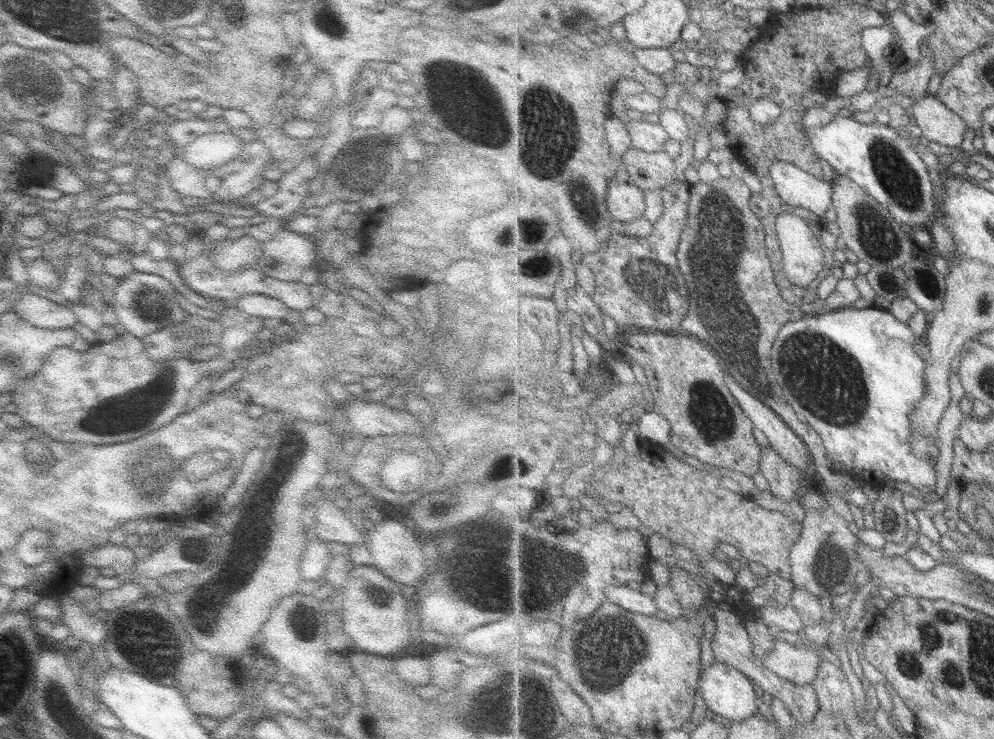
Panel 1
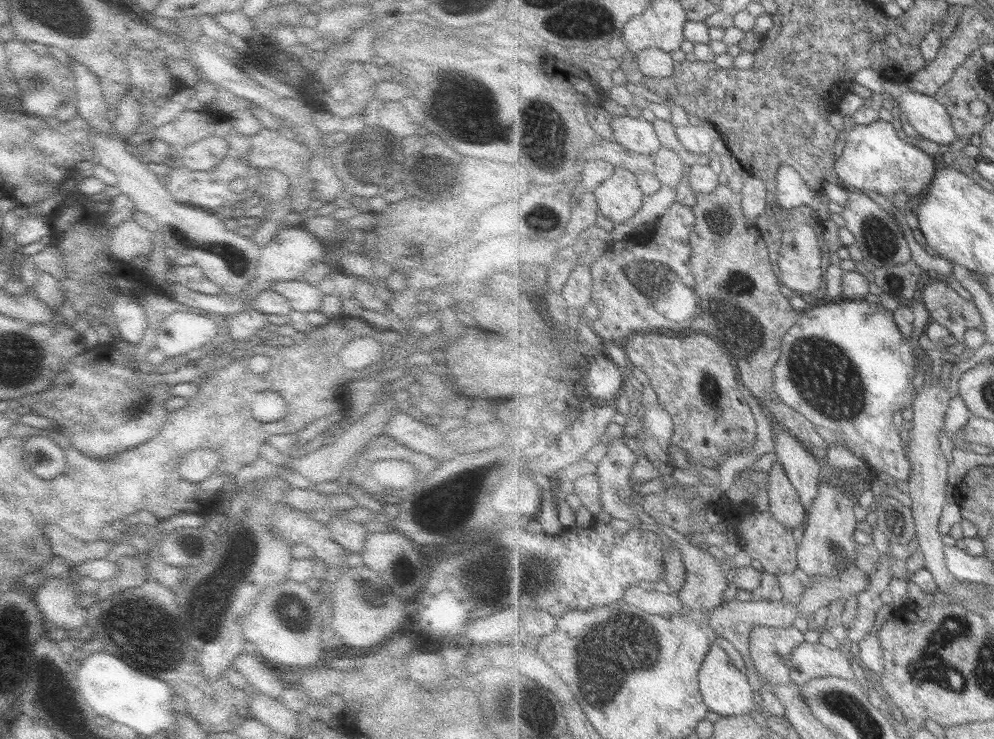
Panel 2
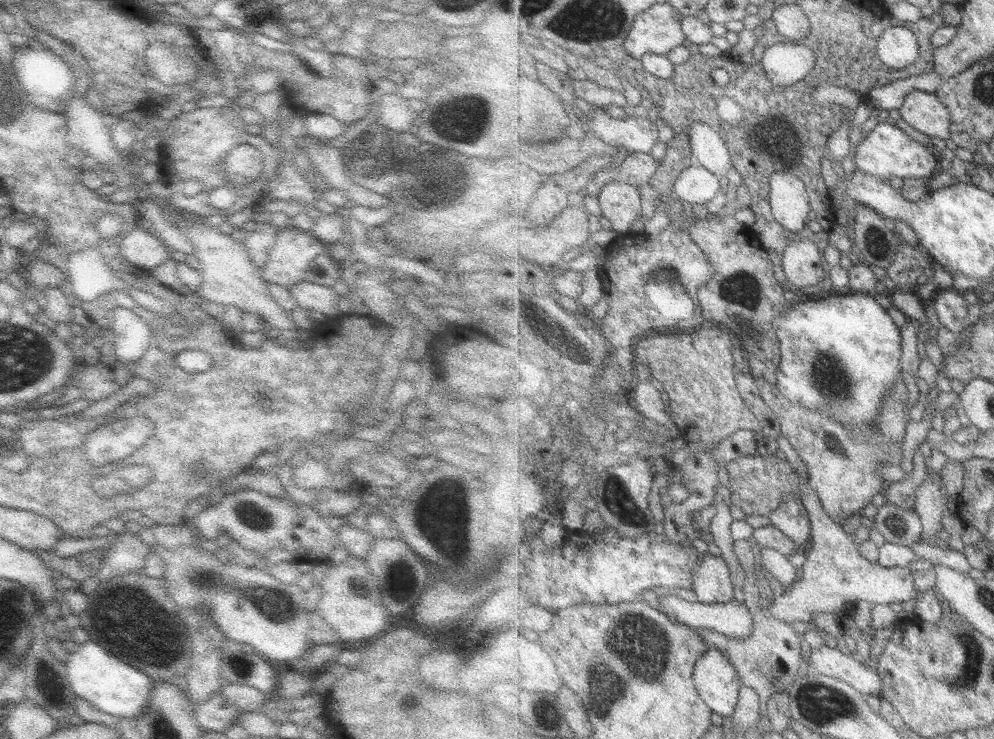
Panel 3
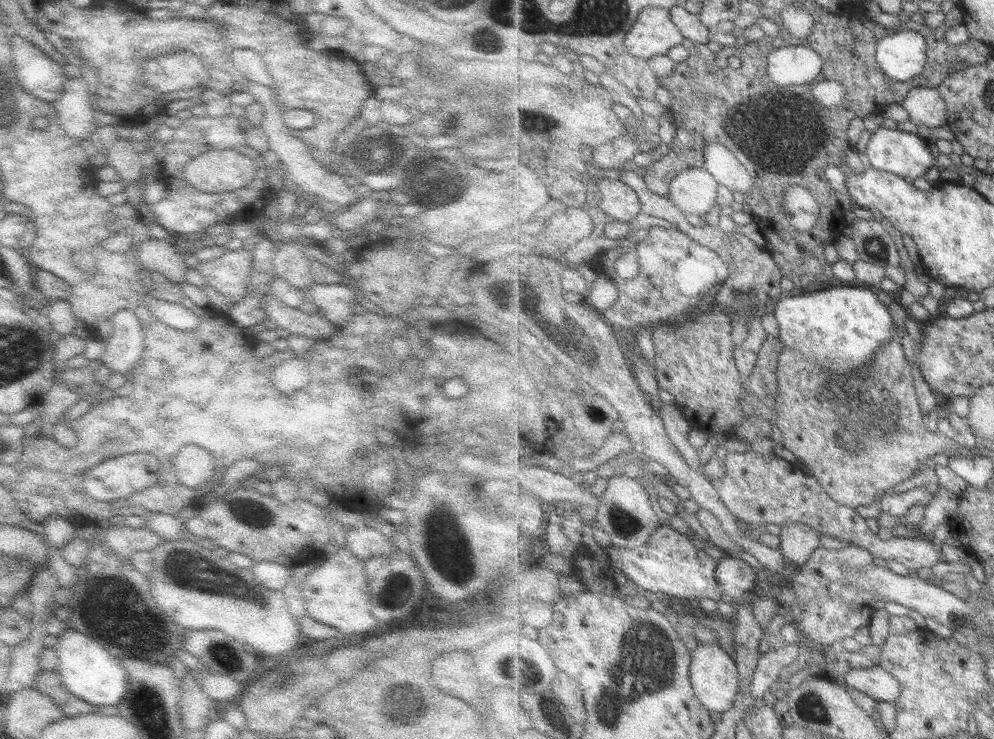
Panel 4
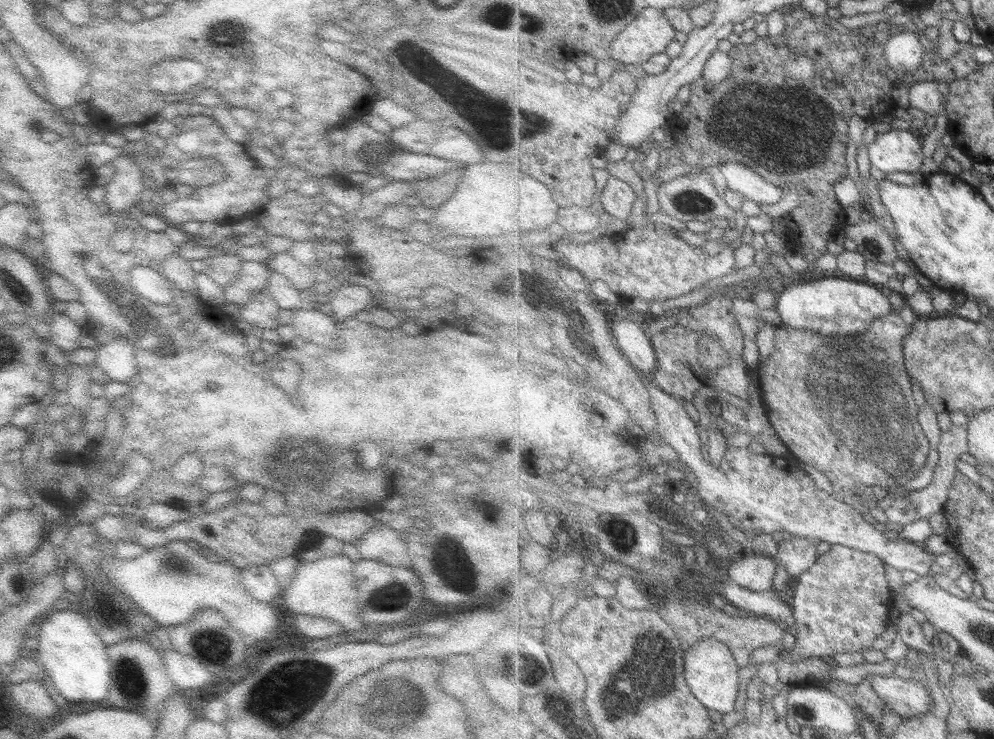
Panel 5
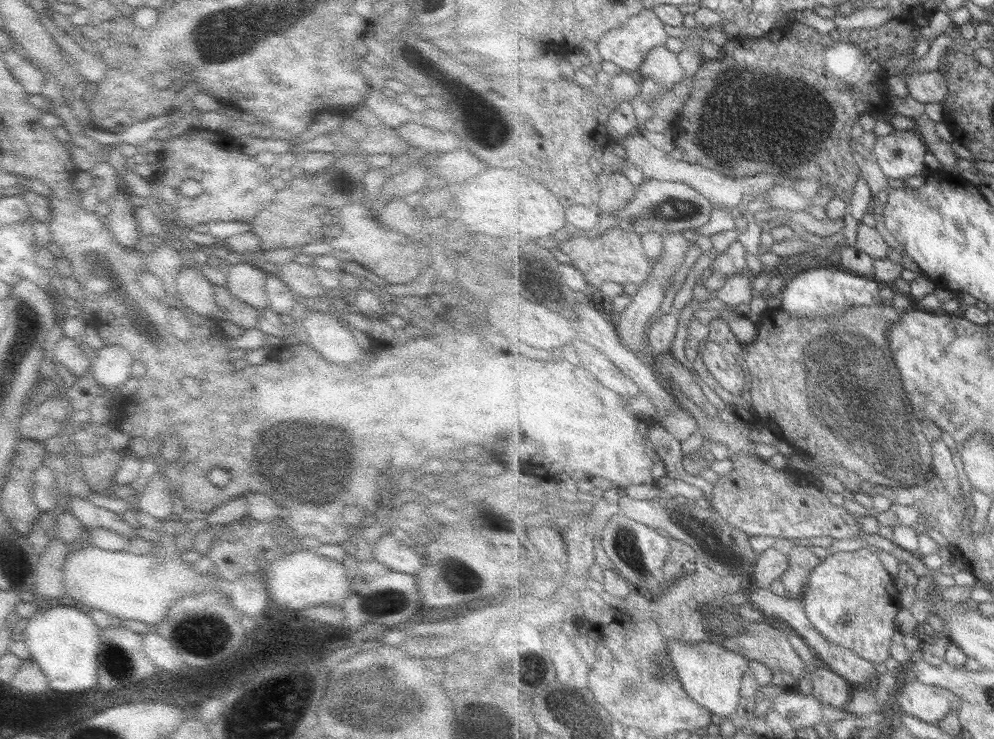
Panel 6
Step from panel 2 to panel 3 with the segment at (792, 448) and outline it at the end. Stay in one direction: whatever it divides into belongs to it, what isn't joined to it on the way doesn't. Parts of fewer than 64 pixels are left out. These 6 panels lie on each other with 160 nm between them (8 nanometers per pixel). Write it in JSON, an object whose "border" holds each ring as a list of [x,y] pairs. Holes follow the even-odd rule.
{"border":[[[807,479],[802,480],[803,504],[808,510],[812,524],[812,538],[806,551],[806,561],[801,567],[801,576],[789,591],[781,591],[780,595],[767,607],[779,620],[798,626],[804,622],[814,622],[819,613],[841,615],[855,602],[866,600],[873,604],[910,604],[923,595],[917,591],[913,572],[909,567],[885,568],[879,563],[867,560],[861,553],[859,544],[855,544],[843,525],[832,519],[822,505],[820,496]],[[646,591],[640,600],[649,603],[653,608],[664,612],[669,617],[672,614],[675,616],[676,622],[688,625],[693,629],[712,630],[732,639],[746,639],[748,636],[751,636],[754,626],[752,614],[747,607],[742,606],[735,600],[728,603],[707,604],[699,600],[689,602],[688,599],[685,600],[675,594],[657,596],[653,591]]]}

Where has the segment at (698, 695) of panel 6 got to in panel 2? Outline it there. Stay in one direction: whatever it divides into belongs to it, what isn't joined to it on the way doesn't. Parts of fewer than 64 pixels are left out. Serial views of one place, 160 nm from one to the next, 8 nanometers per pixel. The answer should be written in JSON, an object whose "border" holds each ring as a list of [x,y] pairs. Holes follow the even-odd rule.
{"border":[[[714,643],[705,657],[699,677],[701,694],[711,711],[722,717],[732,717],[749,714],[753,710],[757,710],[758,707],[755,705],[753,688],[749,684],[749,678],[731,662],[731,658],[727,656],[719,643]]]}

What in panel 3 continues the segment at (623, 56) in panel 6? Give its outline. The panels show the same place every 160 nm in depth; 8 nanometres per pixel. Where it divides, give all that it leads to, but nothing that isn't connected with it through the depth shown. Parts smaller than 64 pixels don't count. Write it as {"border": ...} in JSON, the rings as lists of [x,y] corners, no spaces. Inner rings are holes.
{"border":[[[670,1],[653,5],[636,16],[625,40],[625,50],[637,59],[645,54],[668,55],[688,39],[682,22],[682,14]]]}

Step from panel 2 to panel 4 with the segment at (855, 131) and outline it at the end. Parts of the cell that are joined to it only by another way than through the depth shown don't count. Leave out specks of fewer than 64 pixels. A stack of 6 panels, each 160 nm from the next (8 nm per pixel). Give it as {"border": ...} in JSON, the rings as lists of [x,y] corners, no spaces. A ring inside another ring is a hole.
{"border":[[[888,123],[873,131],[865,153],[873,168],[903,178],[923,177],[931,166],[936,166],[936,158],[918,134],[889,130]]]}

